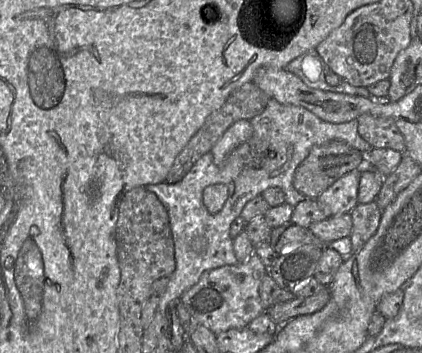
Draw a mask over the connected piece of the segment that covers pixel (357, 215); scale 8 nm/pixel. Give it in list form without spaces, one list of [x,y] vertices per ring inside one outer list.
[[[376,201],[358,204],[351,212],[352,231],[349,236],[353,252],[359,251],[378,229],[381,214]]]

